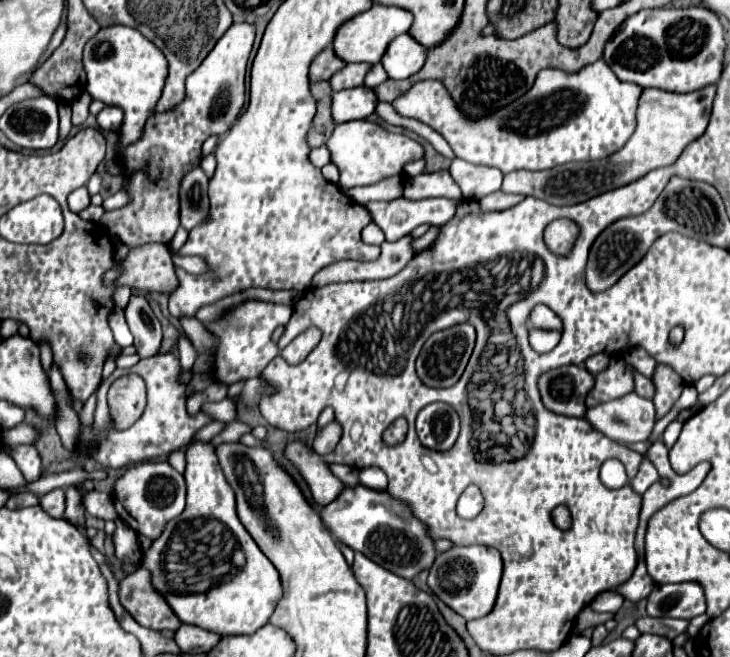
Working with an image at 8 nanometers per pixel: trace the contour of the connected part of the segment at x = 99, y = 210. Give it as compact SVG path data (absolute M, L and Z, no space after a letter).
M90 204L86 209L79 213L79 216L85 221L98 222L104 213L105 211L102 206Z

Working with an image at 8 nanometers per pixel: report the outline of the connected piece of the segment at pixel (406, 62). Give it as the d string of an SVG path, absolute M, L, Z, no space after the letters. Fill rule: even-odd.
M398 35L384 53L382 65L388 71L390 79L408 79L418 73L428 57L428 47L420 45L410 35Z

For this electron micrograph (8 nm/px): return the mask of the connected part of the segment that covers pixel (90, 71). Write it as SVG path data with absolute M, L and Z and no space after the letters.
M112 25L100 29L84 47L84 69L88 77L86 91L92 99L124 109L122 143L132 143L160 101L160 93L168 77L166 57L140 31L124 25Z

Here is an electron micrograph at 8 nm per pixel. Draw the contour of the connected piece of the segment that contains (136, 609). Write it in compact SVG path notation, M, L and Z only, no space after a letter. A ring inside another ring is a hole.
M140 565L130 577L122 579L122 603L130 615L144 627L162 631L176 631L182 623L176 619L174 611L168 607L168 601L152 585L152 573Z

